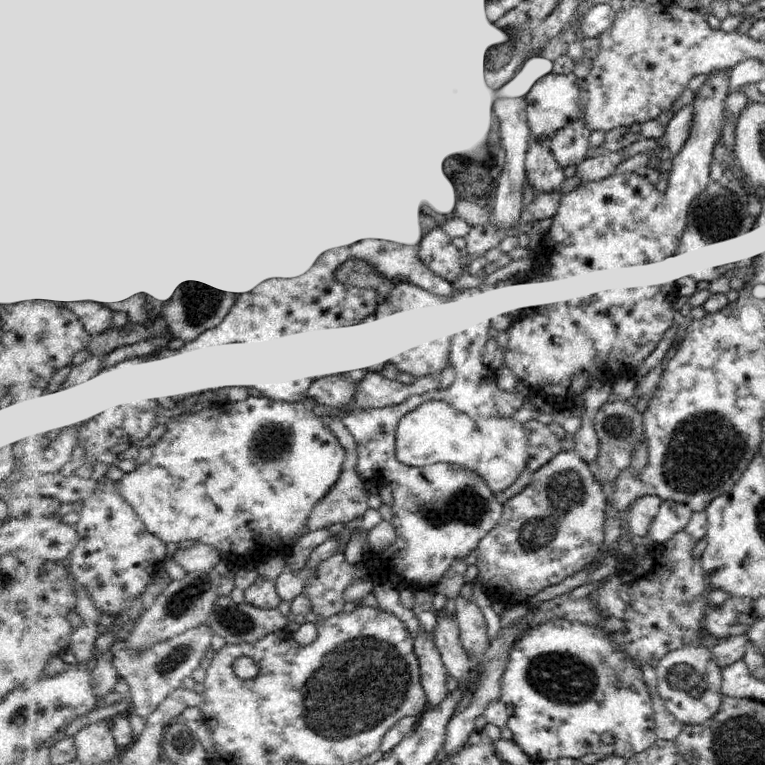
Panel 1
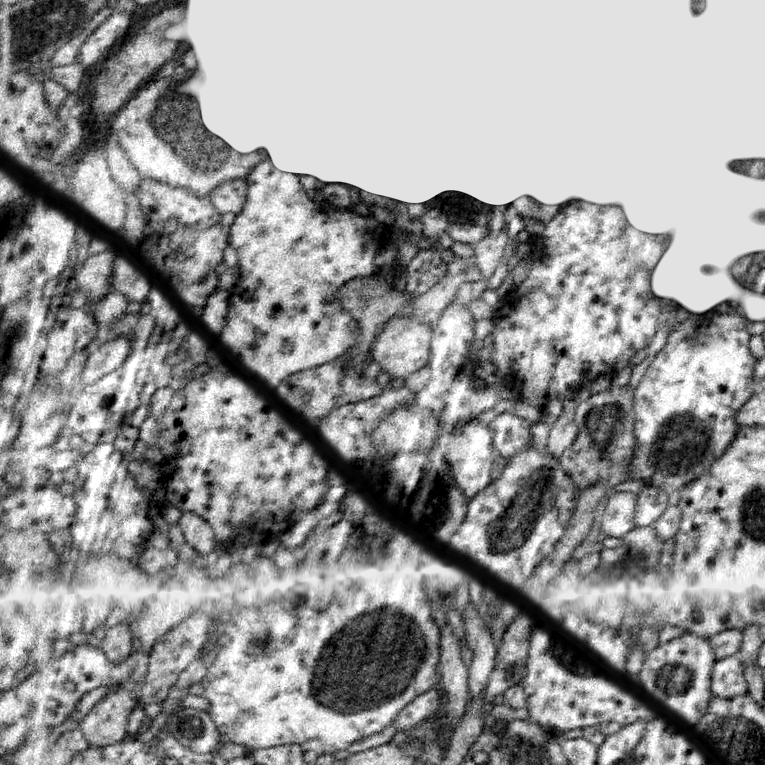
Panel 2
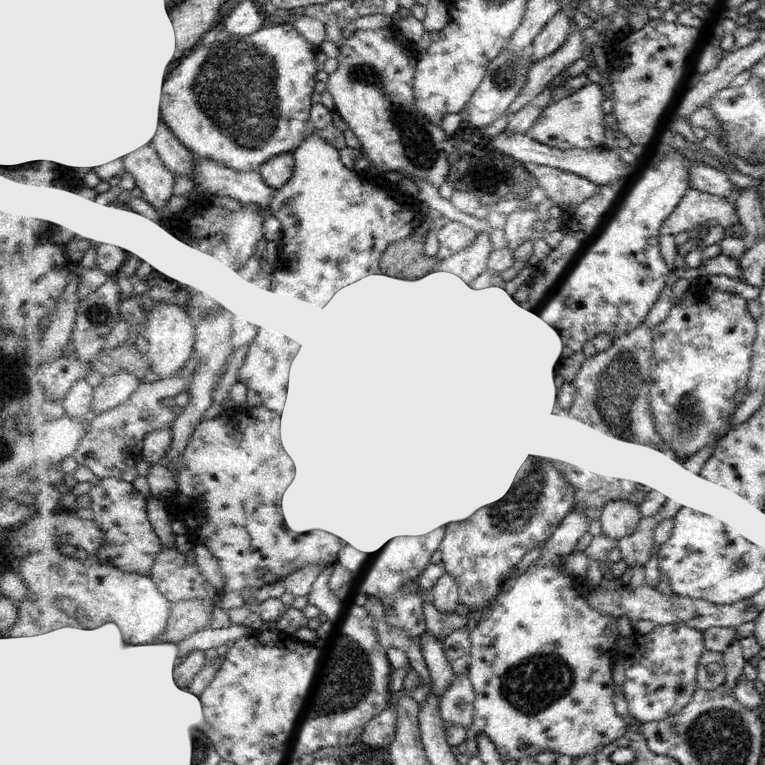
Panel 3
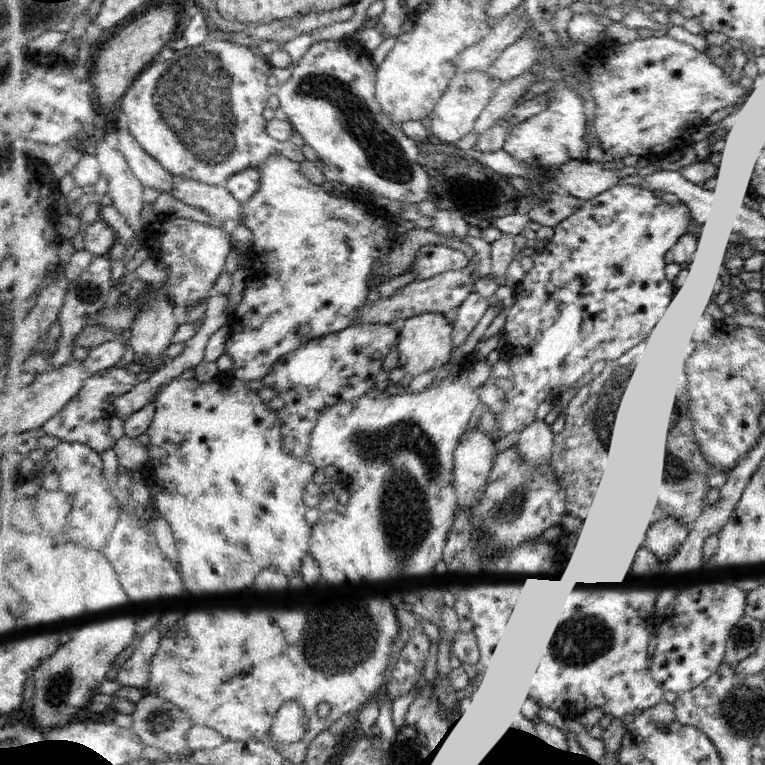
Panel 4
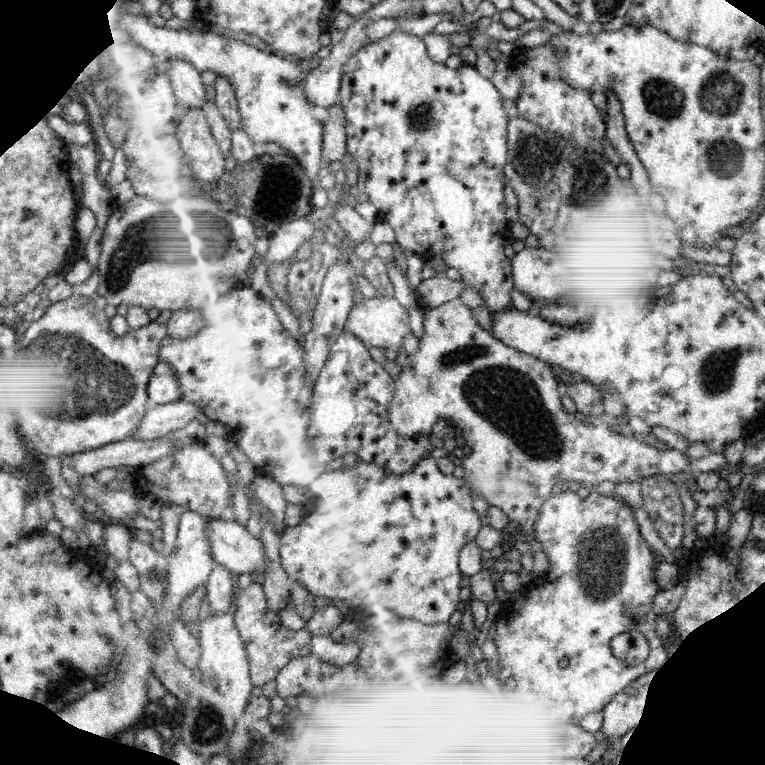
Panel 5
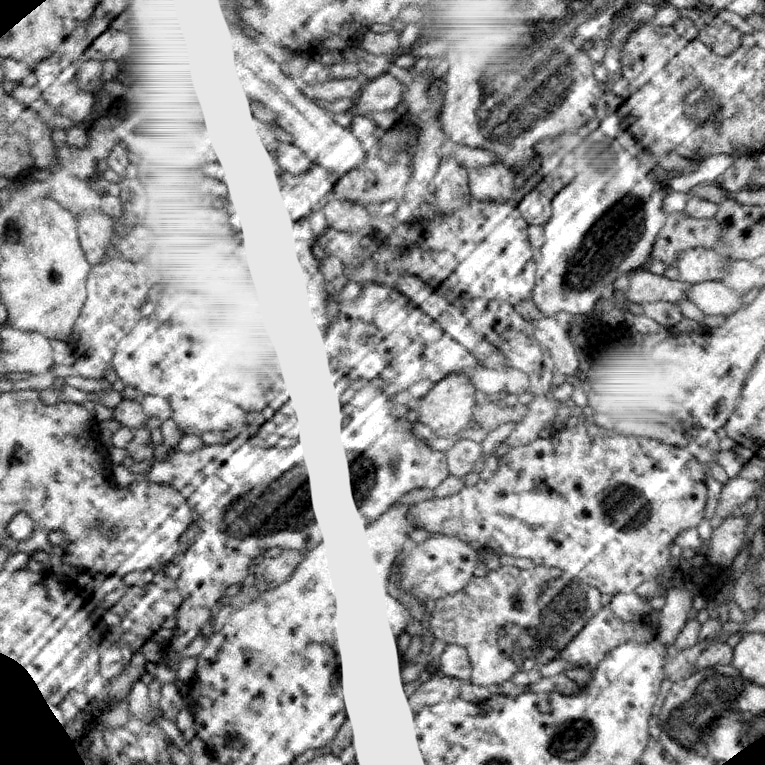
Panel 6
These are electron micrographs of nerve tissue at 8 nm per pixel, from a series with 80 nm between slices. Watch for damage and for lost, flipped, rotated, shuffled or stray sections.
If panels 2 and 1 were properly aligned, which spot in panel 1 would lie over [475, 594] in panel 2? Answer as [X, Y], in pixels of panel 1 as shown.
[451, 626]

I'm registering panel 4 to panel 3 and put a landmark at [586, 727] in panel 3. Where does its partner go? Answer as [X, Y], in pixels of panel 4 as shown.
[620, 691]

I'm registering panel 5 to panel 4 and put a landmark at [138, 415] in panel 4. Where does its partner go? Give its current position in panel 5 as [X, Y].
[294, 599]

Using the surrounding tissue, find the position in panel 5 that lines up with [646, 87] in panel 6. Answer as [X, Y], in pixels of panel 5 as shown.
[33, 270]

